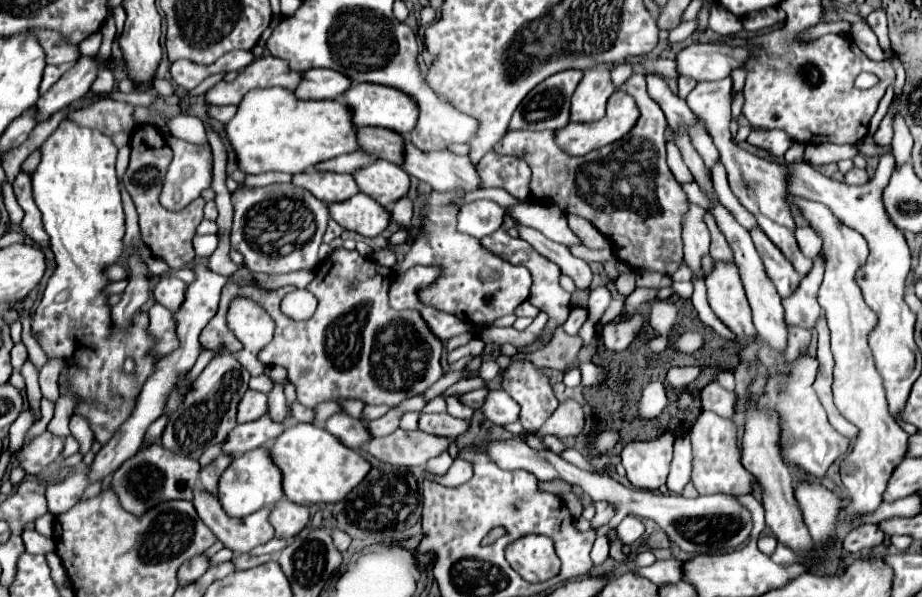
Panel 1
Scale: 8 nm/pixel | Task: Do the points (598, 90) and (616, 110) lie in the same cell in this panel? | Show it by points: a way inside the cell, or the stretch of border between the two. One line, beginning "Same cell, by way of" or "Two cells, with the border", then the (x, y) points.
Two cells, with the border (570, 122), (592, 123), (602, 119), (606, 113), (607, 103), (617, 89)

